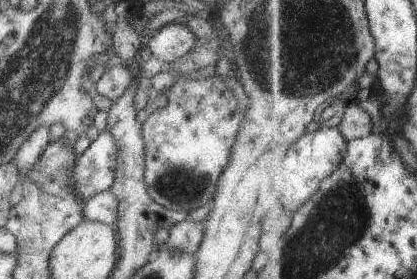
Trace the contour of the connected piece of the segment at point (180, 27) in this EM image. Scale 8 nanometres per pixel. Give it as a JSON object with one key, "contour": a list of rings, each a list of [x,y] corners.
{"contour":[[[174,21],[151,33],[144,41],[153,57],[172,62],[196,47],[198,40],[183,21]]]}

